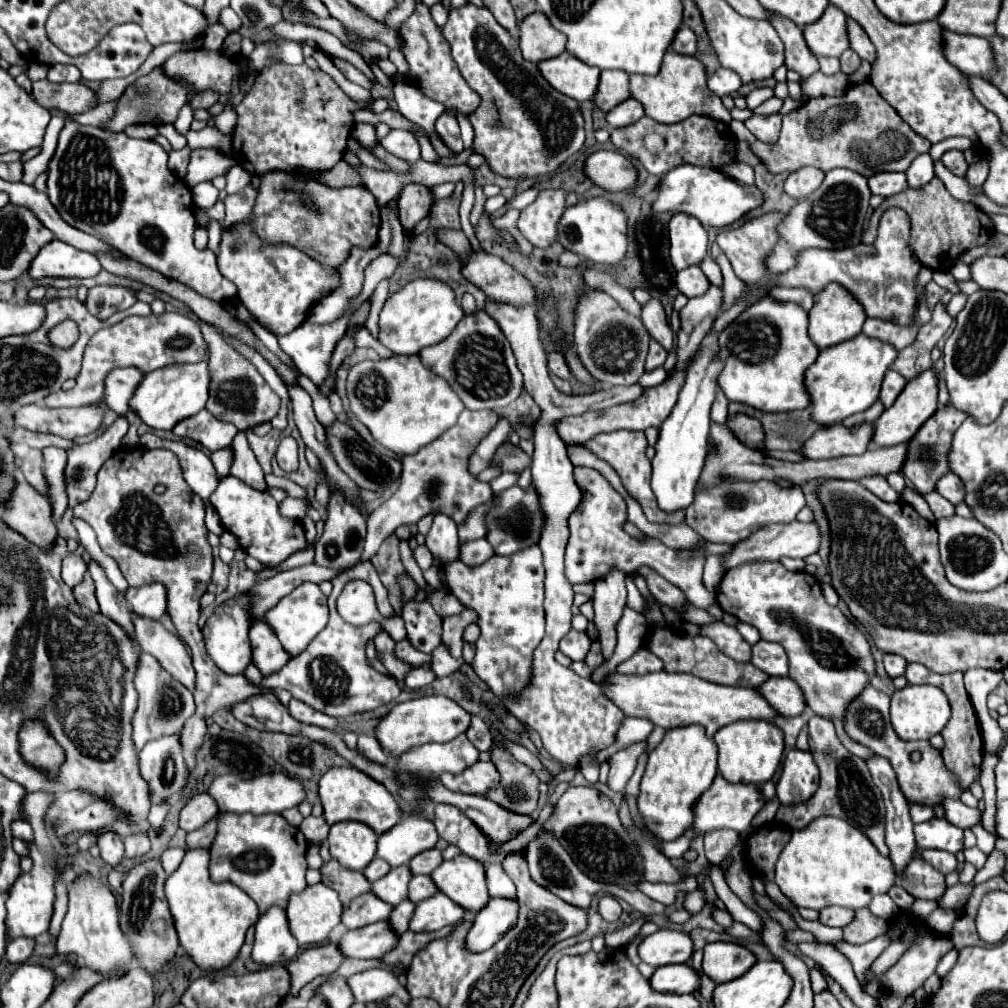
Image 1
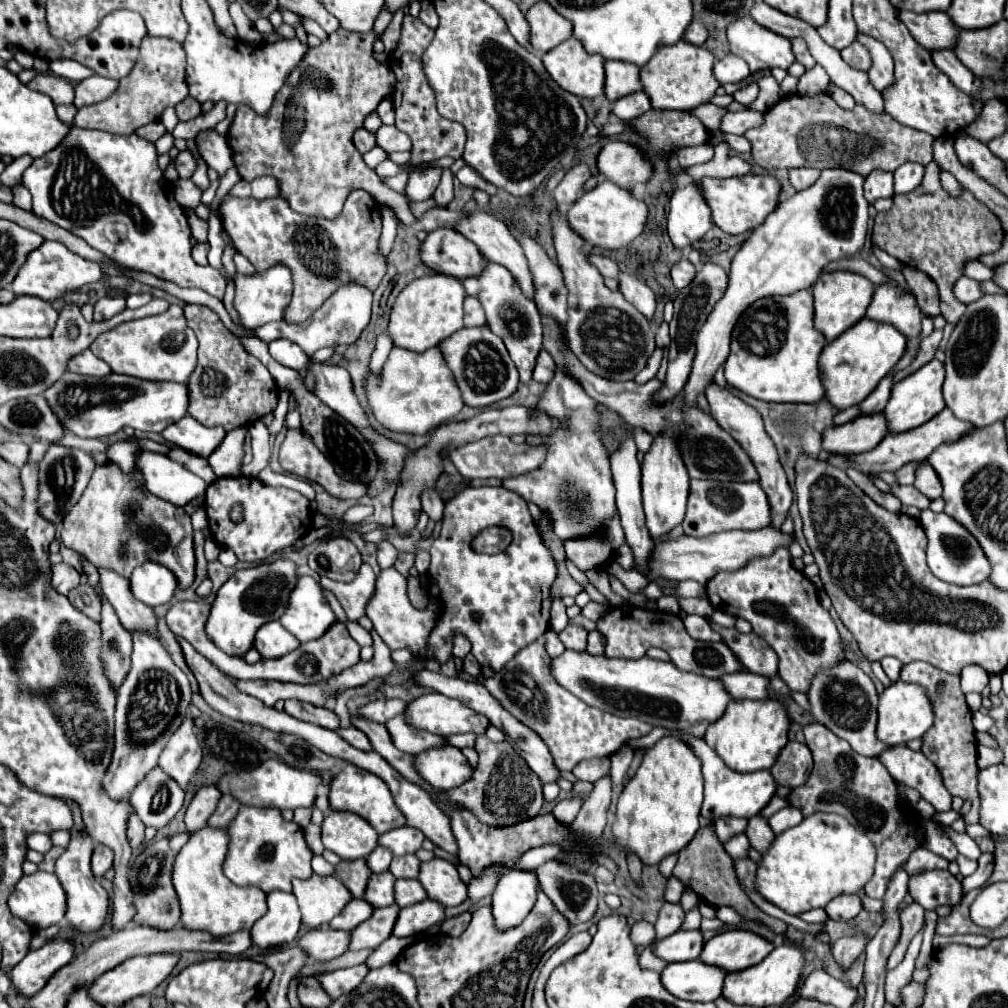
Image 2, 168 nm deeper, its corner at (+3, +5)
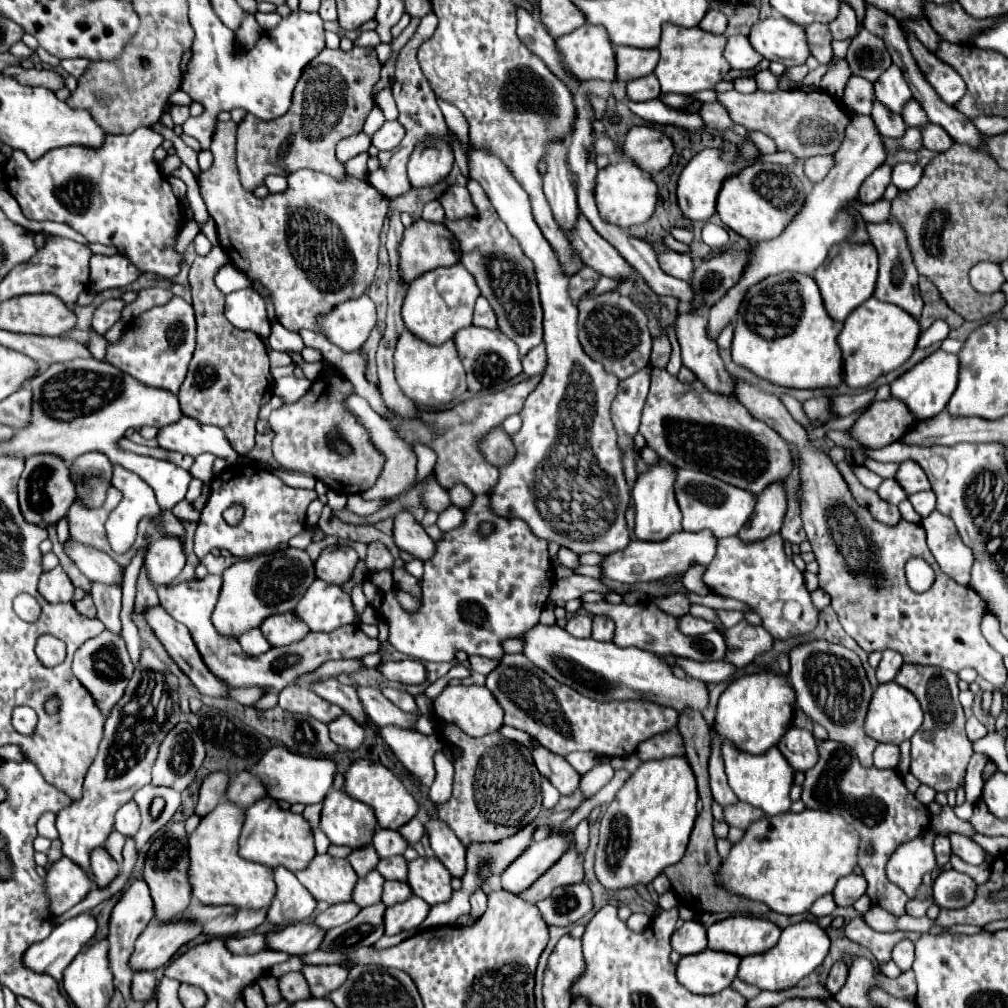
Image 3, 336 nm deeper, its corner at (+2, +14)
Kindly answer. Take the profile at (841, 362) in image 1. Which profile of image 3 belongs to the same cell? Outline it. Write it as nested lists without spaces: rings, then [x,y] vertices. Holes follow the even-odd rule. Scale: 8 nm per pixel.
[[[874,297],[868,299],[846,317],[844,329],[838,335],[838,345],[842,349],[844,363],[844,383],[850,389],[862,389],[874,383],[880,375],[898,369],[912,355],[918,337],[920,325],[912,315],[908,315],[896,305],[882,303]]]

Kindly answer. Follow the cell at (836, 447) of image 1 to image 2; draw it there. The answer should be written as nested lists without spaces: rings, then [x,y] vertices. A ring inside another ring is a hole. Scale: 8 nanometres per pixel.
[[[883,412],[861,414],[855,420],[833,426],[823,434],[823,448],[829,454],[861,454],[875,448],[889,432]]]

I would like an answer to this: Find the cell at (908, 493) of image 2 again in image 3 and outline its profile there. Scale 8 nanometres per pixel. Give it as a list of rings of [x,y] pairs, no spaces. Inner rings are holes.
[[[884,479],[884,483],[878,487],[878,495],[888,501],[898,505],[900,501],[908,499],[908,495],[904,493],[904,489],[900,489],[900,483],[896,483],[896,479]]]

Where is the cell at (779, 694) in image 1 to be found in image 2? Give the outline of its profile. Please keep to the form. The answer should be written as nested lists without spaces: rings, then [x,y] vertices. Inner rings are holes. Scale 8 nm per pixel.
[[[741,670],[735,674],[723,674],[719,682],[733,698],[749,698],[749,700],[769,698],[769,678],[751,674],[747,670]]]

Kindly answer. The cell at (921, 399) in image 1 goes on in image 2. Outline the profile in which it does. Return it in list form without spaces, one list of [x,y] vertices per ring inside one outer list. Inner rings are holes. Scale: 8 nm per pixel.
[[[931,360],[929,364],[919,368],[915,374],[911,374],[905,380],[893,384],[891,398],[885,406],[885,416],[889,420],[889,432],[891,434],[907,432],[911,428],[917,428],[917,426],[925,424],[933,416],[937,416],[945,408],[943,394],[941,394],[943,380],[945,380],[945,366],[939,360]]]

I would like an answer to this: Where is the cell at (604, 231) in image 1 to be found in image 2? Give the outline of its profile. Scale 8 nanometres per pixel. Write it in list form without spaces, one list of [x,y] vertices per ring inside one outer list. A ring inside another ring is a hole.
[[[601,180],[593,190],[585,192],[569,210],[567,220],[575,232],[579,232],[585,240],[605,246],[605,248],[621,248],[633,242],[647,224],[649,208],[643,200],[631,196],[629,190],[617,186],[611,180]]]

